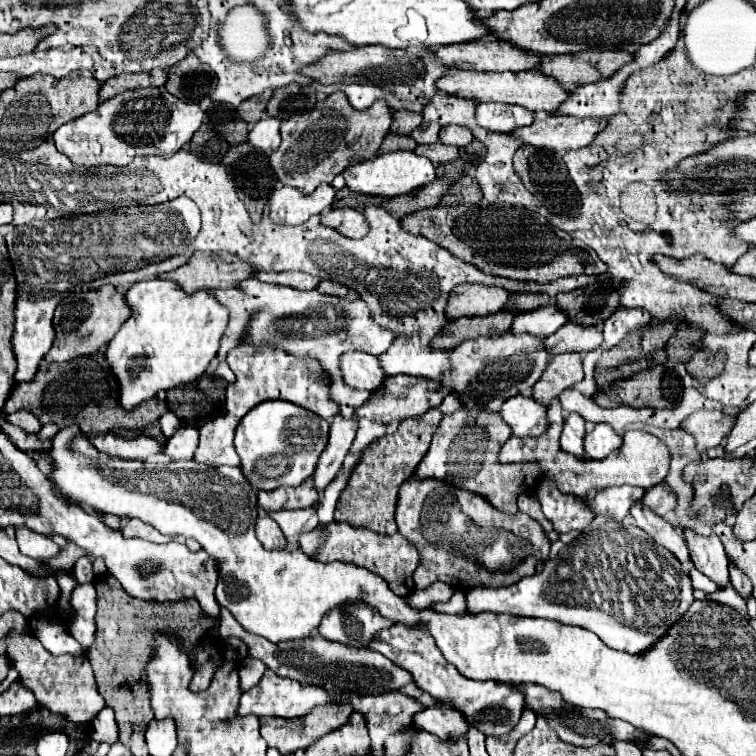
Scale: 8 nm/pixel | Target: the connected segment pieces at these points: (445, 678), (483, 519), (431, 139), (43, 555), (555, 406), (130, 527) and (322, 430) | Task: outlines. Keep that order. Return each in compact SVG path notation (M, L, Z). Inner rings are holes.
M394 624L386 630L382 630L370 650L376 650L390 658L394 664L402 666L408 670L416 682L418 688L426 690L440 702L450 702L470 726L478 728L486 736L502 736L508 734L516 722L520 720L520 714L524 710L524 696L518 690L512 690L510 684L498 684L498 682L478 682L478 680L468 680L458 674L458 670L446 662L442 652L436 648L432 636L426 630L420 628L406 628L400 624Z
M416 476L408 478L400 486L398 506L396 506L396 524L398 524L398 532L408 542L412 542L416 546L416 550L420 550L420 566L416 568L416 574L414 574L416 590L424 590L436 580L446 582L446 584L450 584L452 588L458 588L458 590L468 590L470 586L472 588L476 588L476 586L508 586L508 584L518 582L524 576L536 574L536 564L546 562L548 554L550 554L550 540L548 540L544 528L534 518L530 518L528 514L498 512L494 506L490 506L478 494L458 490L458 488L450 490L450 486L444 484L444 482L416 480ZM450 502L456 502L456 506L460 506L460 510L464 514L468 514L482 528L504 528L508 532L514 532L520 538L526 538L522 552L518 552L518 548L514 548L510 552L512 554L510 562L500 564L494 570L488 570L482 562L482 556L480 556L482 552L460 546L458 536L454 536L446 530L448 516L450 516Z
M426 124L426 126L418 126L416 130L412 130L410 136L418 144L436 144L438 142L438 132L440 132L438 124Z
M26 528L16 530L16 540L18 540L20 552L24 556L30 556L30 558L36 558L36 560L50 560L50 558L56 558L56 554L60 552L58 544L54 544L52 538L30 532Z
M554 400L552 404L548 404L548 430L538 436L538 438L508 438L504 442L504 446L500 448L498 460L502 464L508 462L518 462L518 464L526 464L526 462L538 462L540 466L540 478L538 484L542 486L544 482L556 482L556 486L560 486L560 490L564 490L564 494L576 494L576 498L584 498L590 490L598 492L598 490L606 490L610 486L640 486L644 490L660 484L664 480L664 476L668 474L668 466L670 466L670 452L668 448L652 434L648 432L640 432L640 430L630 430L624 432L624 442L620 446L620 450L616 450L616 454L610 454L608 458L600 460L600 462L592 462L592 460L584 460L580 462L580 458L572 458L572 454L564 452L558 444L558 434L564 422L562 410L560 410L560 400Z
M136 518L124 522L122 534L124 534L124 536L130 536L130 538L142 538L142 540L148 540L148 542L158 542L158 544L172 540L170 536L160 534L156 528L148 526L148 524L144 524L142 520L136 520Z
M266 400L260 406L254 406L252 412L248 412L238 428L236 428L236 438L234 438L234 448L242 460L240 468L246 476L246 480L256 488L256 490L276 490L280 486L300 486L304 478L312 476L316 460L320 452L326 448L328 442L328 422L320 418L318 414L296 406L286 400Z

